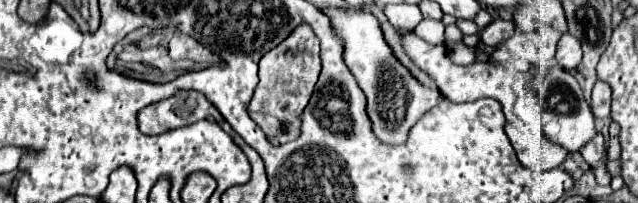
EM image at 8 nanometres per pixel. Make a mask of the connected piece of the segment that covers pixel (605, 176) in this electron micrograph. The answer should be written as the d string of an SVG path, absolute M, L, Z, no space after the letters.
M600 132L588 144L582 146L580 154L594 168L596 182L602 184L602 186L610 184L610 174L606 172L606 166L604 166L606 164L606 158L604 158L604 136Z

